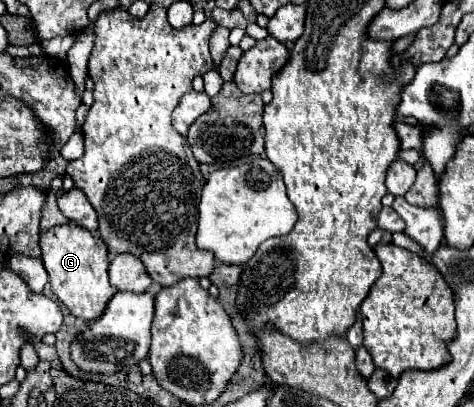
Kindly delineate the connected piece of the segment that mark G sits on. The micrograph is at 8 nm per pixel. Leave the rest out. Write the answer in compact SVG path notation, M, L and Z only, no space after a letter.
M63 224L41 232L39 244L43 252L41 260L49 274L53 294L69 308L73 316L89 322L97 320L103 314L109 298L117 292L107 280L109 256L105 242L99 240L97 234L87 232L77 224Z

